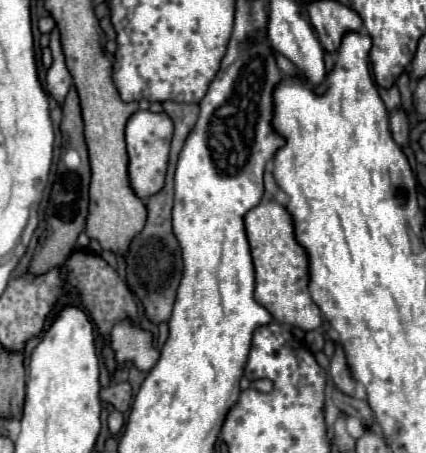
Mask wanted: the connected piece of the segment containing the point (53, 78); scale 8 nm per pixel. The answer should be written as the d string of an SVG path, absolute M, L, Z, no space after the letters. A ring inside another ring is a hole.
M54 29L52 35L50 35L50 49L52 49L54 63L52 63L52 67L46 75L46 89L62 105L70 87L72 87L72 77L70 77L66 65L64 65L64 55L62 55L62 47L60 47L58 29Z

